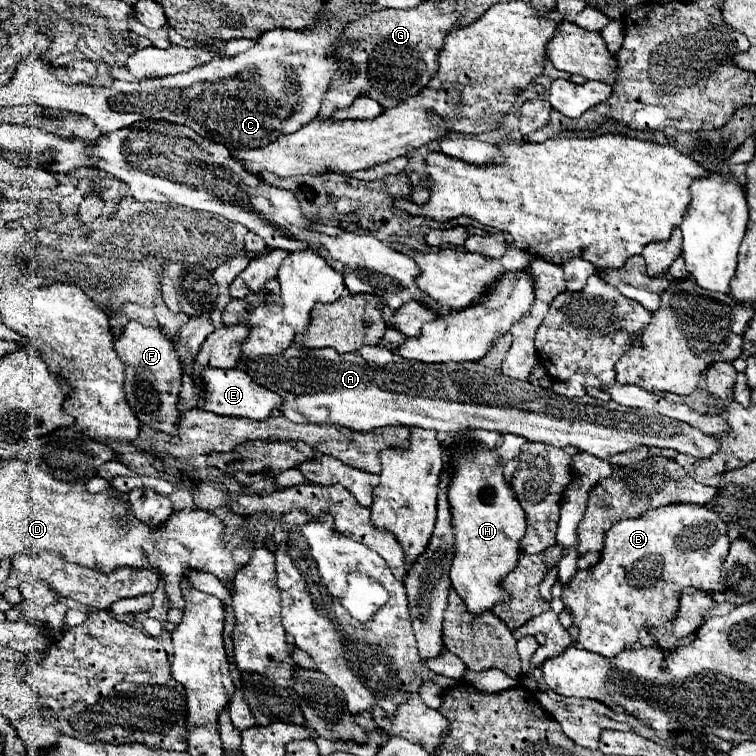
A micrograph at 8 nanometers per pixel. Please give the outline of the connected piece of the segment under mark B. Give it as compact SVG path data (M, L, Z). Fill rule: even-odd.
M668 504L664 508L648 510L638 518L618 520L604 538L600 562L588 570L578 570L574 578L562 588L564 608L572 614L572 624L578 628L578 644L602 656L616 656L638 640L638 632L646 626L664 628L678 610L682 588L694 586L702 592L722 592L720 568L728 554L730 540L726 524L706 506L696 504Z

